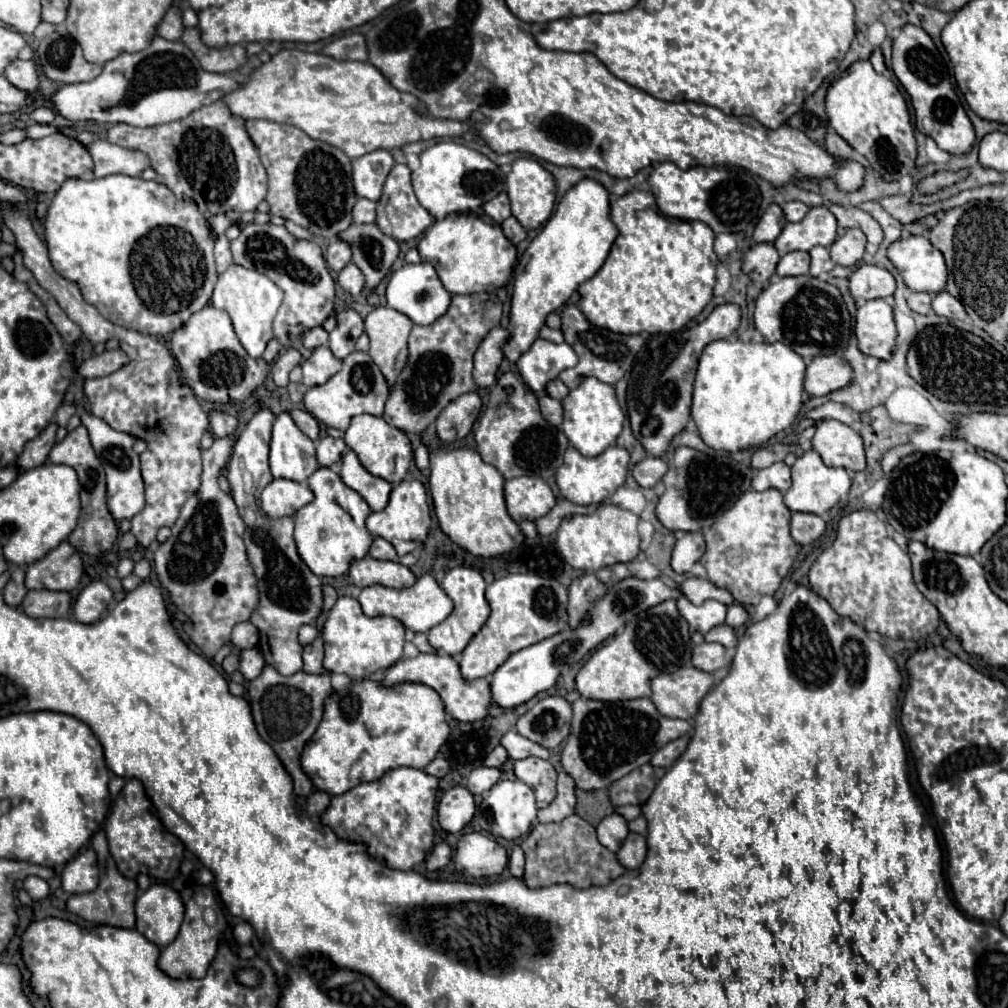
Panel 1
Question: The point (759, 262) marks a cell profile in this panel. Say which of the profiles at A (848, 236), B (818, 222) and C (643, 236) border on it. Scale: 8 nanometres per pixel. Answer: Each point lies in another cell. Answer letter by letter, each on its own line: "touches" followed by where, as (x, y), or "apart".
A: apart
B: touches (776, 249)
C: apart

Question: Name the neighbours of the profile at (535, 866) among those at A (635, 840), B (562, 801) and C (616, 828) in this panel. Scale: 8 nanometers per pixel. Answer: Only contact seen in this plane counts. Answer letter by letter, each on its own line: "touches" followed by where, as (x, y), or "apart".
A: touches (619, 862)
B: touches (556, 821)
C: touches (601, 843)

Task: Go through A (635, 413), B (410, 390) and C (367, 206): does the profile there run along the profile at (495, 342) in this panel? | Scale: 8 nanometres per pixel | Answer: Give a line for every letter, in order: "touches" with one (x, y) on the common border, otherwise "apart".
A: apart
B: touches (473, 355)
C: apart

